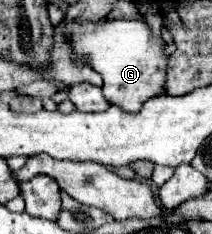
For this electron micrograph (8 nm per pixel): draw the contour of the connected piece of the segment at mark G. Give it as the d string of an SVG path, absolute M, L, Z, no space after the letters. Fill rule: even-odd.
M70 20L64 28L64 36L72 46L72 56L84 60L94 72L102 76L102 94L112 106L118 106L124 112L138 112L146 100L166 92L166 68L170 56L164 52L164 40L154 38L146 22Z

